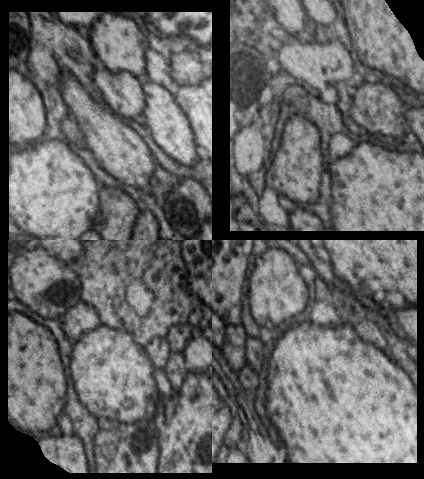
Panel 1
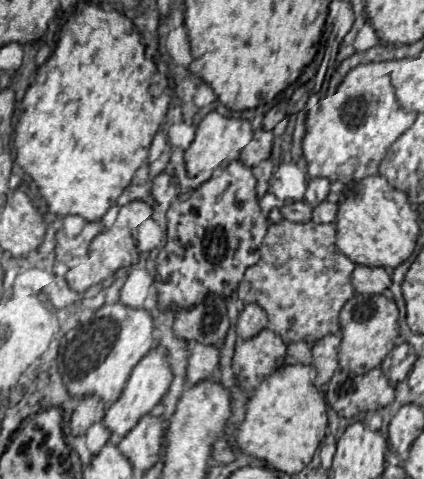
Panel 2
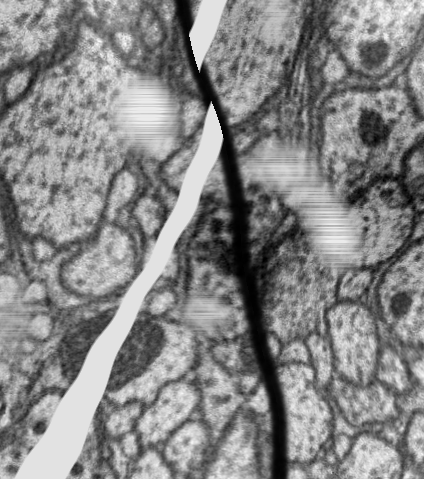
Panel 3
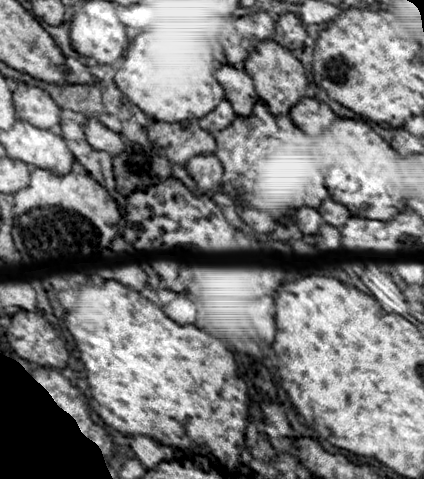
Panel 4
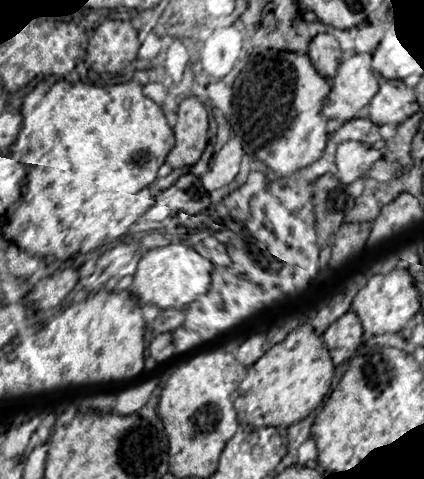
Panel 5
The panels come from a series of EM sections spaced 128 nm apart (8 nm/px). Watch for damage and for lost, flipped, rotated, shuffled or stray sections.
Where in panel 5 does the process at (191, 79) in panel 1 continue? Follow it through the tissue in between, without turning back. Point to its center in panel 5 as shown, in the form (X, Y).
(324, 52)

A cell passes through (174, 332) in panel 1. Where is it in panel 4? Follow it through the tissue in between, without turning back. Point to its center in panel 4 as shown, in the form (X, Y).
(308, 220)

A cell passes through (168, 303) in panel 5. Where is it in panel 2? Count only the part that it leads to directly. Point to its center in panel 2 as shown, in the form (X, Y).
(218, 143)

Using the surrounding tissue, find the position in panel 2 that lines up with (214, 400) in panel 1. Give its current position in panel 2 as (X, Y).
(311, 118)

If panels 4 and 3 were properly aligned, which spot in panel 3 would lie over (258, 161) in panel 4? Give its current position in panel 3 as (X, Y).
(295, 296)

